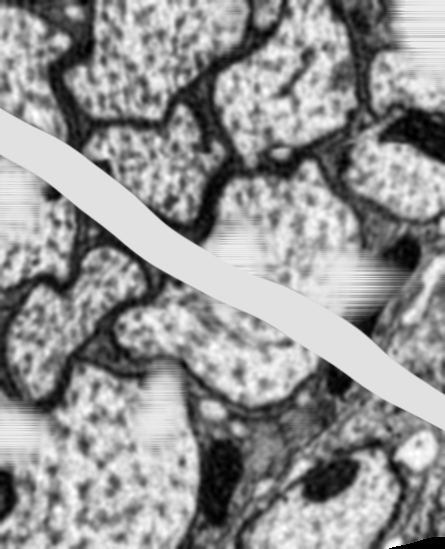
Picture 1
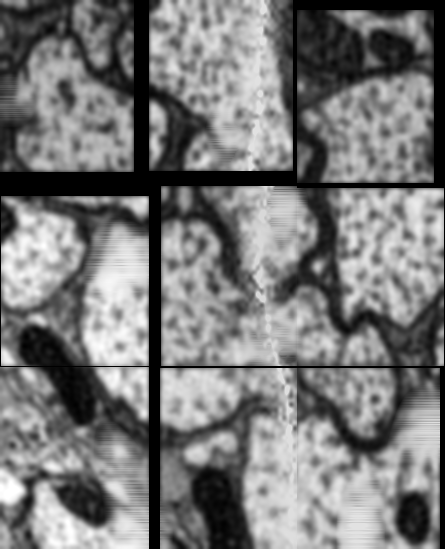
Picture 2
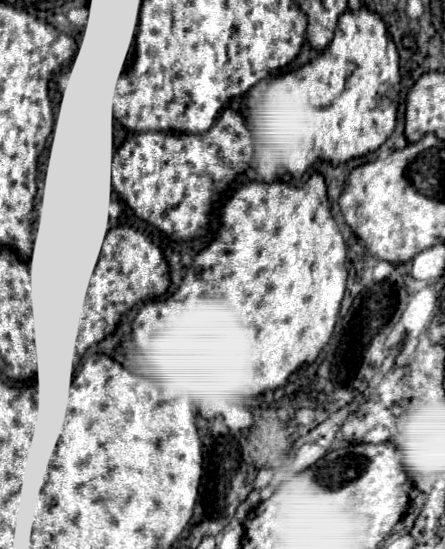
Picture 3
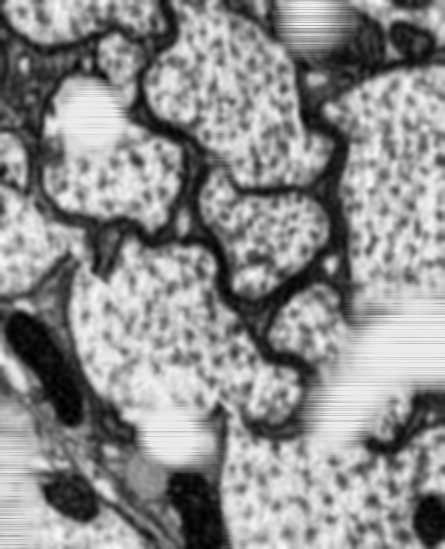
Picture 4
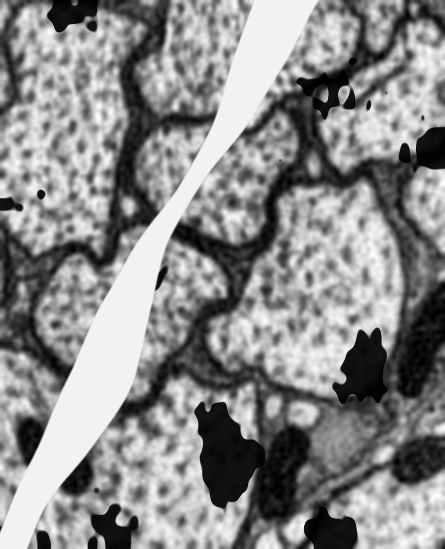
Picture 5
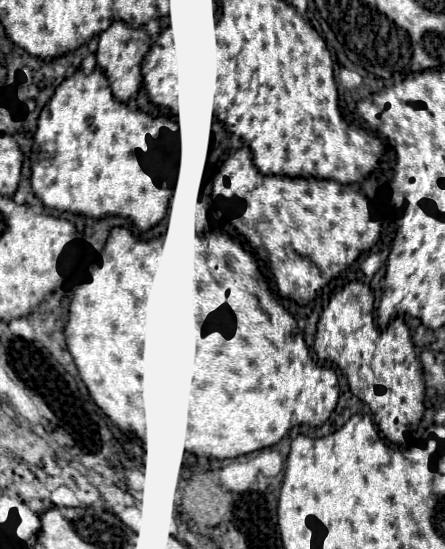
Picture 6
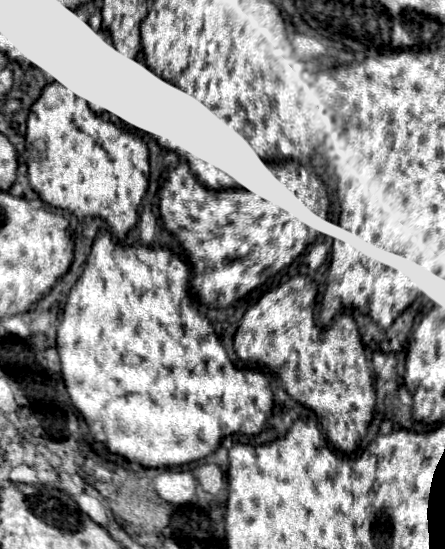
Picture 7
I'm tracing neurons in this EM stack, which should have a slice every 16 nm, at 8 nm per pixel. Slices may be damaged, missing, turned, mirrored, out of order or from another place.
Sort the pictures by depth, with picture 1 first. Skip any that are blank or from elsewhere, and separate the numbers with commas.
1, 3, 2, 6, 4, 7, 5

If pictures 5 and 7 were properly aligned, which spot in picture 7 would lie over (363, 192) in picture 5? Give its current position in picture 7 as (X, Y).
(103, 252)

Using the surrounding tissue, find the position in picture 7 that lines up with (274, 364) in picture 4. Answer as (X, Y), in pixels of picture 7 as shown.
(242, 371)

